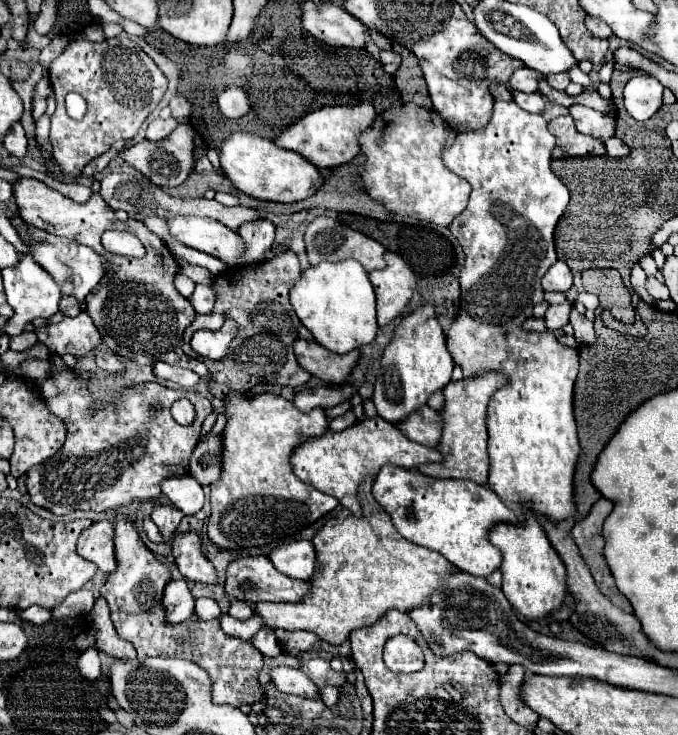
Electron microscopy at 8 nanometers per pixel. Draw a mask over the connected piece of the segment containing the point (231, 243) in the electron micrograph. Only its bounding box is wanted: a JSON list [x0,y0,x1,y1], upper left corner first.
[168,217,244,265]

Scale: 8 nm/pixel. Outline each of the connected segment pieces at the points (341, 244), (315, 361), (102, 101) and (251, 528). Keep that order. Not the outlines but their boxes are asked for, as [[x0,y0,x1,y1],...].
[[304,217,386,271],[294,339,358,385],[50,37,168,177],[208,393,338,549]]

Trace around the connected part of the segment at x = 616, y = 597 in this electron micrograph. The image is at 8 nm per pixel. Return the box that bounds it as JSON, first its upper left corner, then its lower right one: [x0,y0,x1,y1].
[572,499,632,613]

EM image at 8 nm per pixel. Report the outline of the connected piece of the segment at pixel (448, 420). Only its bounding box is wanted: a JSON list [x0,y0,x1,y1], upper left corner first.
[416,373,506,485]

